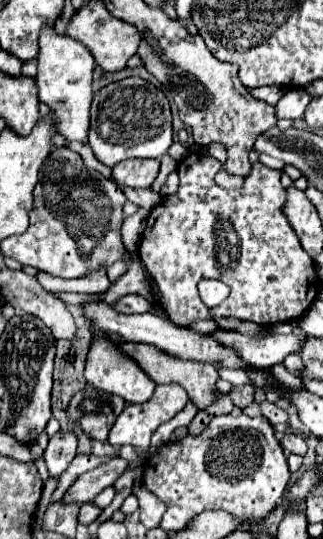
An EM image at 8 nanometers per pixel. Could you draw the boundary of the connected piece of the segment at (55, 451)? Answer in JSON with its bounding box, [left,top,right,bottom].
[43,431,77,477]

